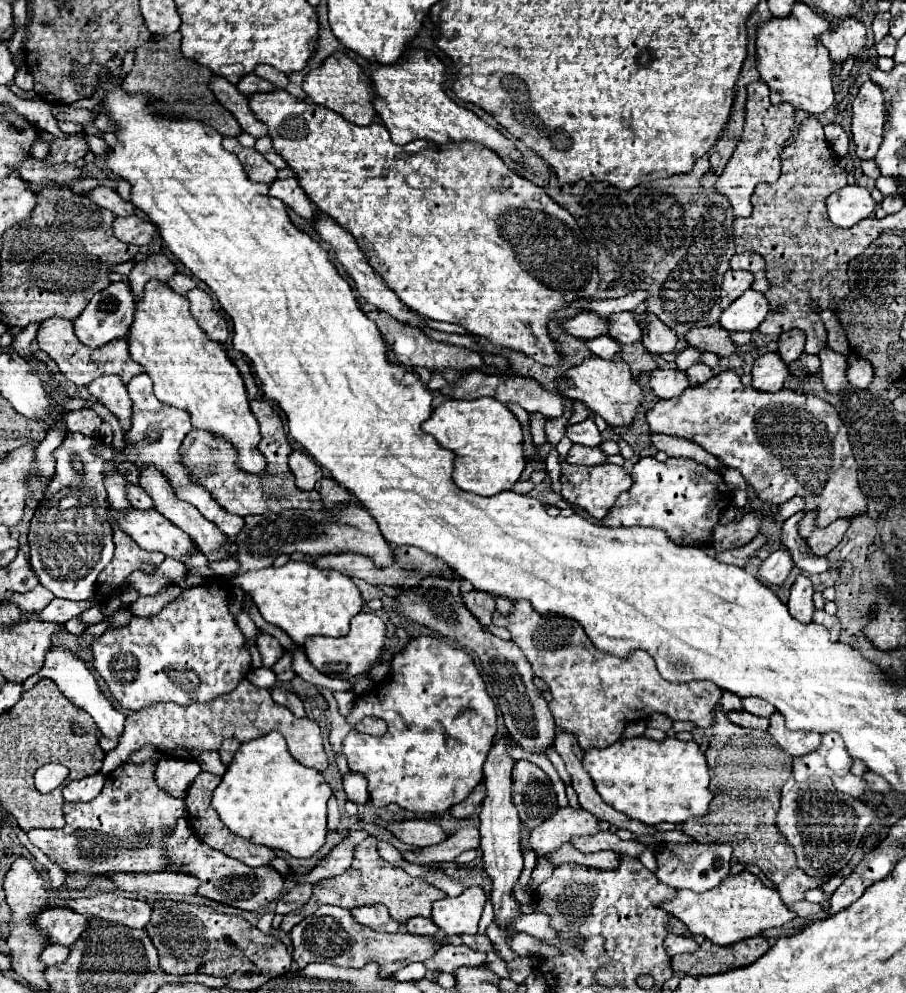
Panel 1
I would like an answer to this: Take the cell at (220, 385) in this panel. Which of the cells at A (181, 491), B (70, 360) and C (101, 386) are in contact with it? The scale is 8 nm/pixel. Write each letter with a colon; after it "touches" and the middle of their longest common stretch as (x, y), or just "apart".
A: touches (166, 402)
B: touches (131, 356)
C: apart

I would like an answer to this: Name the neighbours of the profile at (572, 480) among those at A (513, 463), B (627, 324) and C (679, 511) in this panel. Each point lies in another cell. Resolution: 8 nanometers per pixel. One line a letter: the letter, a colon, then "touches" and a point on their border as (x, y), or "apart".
A: apart
B: apart
C: touches (618, 496)

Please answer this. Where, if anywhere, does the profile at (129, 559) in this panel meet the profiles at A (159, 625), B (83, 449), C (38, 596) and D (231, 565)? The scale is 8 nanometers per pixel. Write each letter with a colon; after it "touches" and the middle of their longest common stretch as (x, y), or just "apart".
A: apart
B: touches (107, 563)
C: apart
D: touches (137, 543)

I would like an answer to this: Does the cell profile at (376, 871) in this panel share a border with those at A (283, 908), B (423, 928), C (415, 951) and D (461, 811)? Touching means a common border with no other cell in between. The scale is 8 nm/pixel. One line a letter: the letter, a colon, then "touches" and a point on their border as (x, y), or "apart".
A: touches (303, 905)
B: touches (415, 916)
C: touches (316, 910)
D: apart

